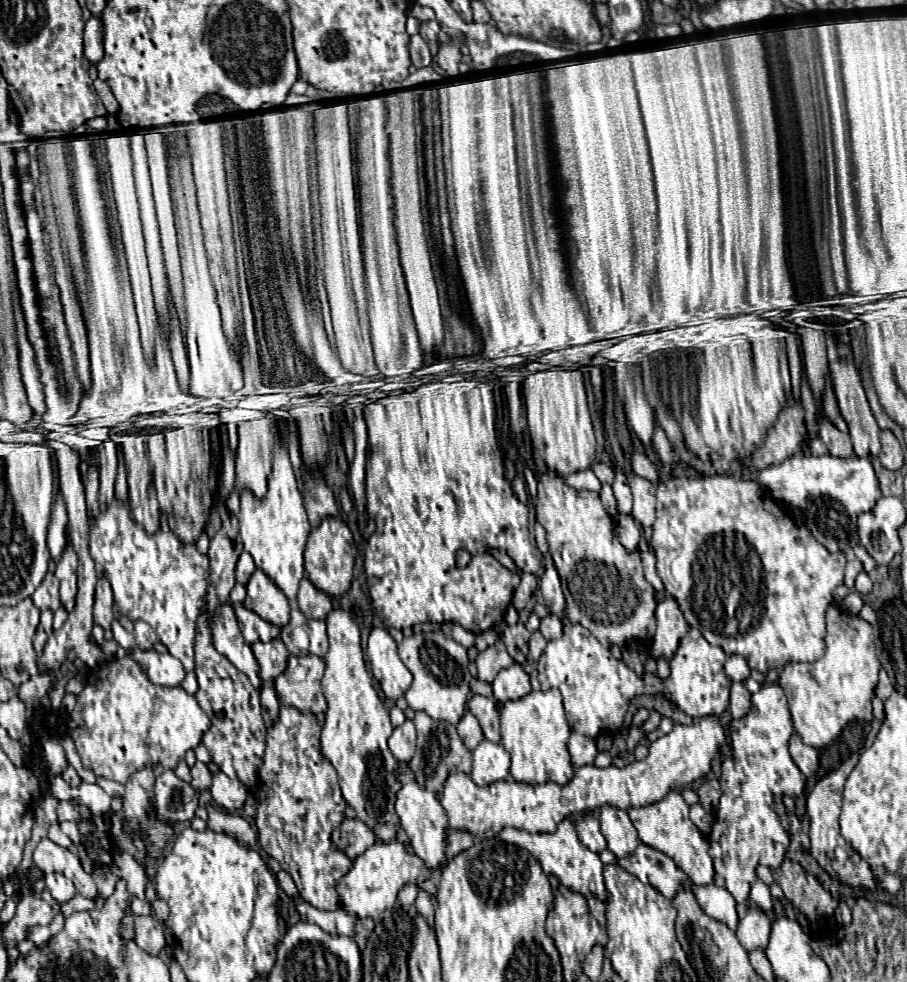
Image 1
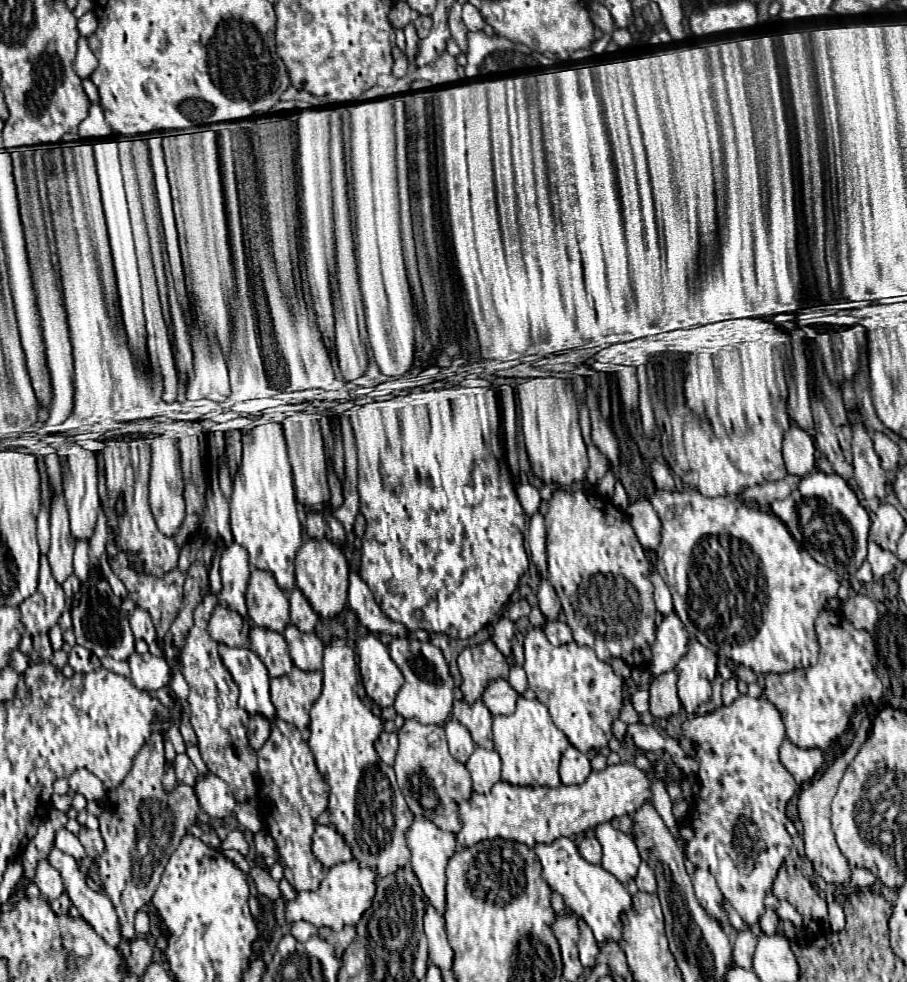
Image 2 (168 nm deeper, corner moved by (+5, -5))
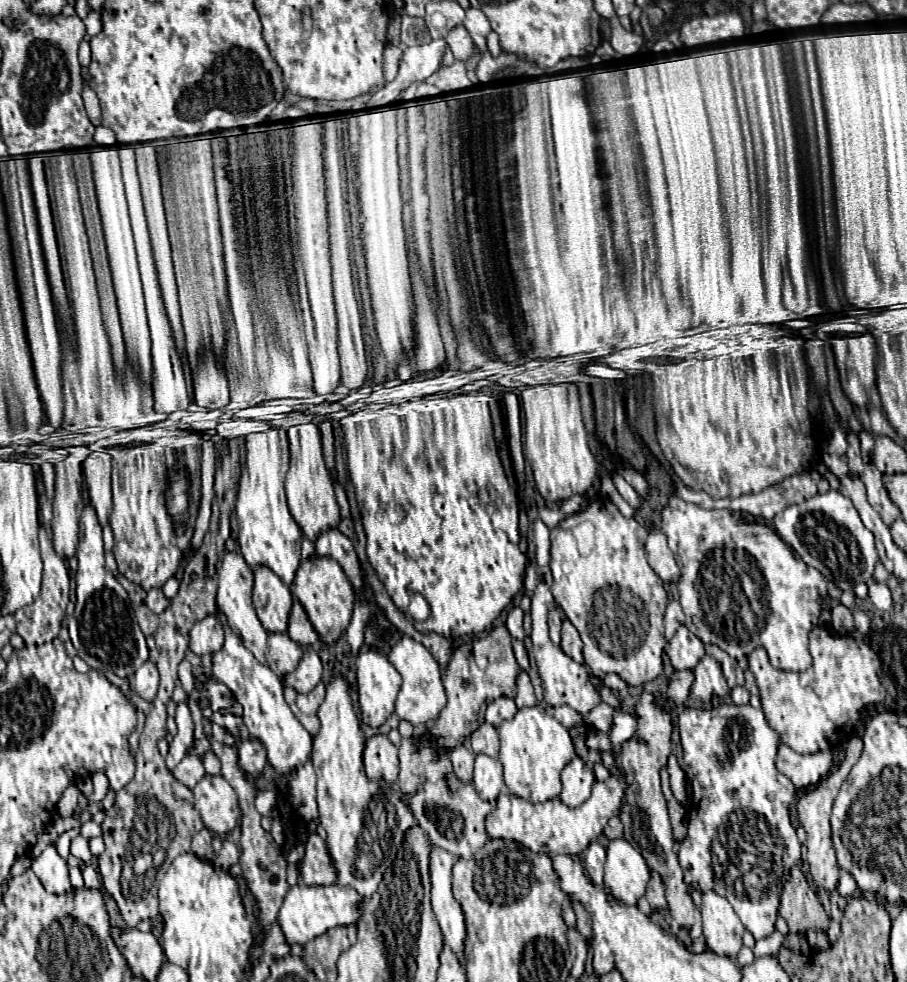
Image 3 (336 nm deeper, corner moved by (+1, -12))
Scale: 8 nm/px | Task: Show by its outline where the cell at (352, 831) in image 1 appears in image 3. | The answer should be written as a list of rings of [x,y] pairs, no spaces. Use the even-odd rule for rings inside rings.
[[[310,833],[308,837],[300,873],[306,885],[332,885],[336,881],[336,869],[332,869],[332,857],[326,849],[326,841],[318,833]]]

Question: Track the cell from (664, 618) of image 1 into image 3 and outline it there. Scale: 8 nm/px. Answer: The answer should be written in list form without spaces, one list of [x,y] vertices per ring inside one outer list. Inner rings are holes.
[[[680,625],[676,635],[666,647],[666,655],[676,671],[680,669],[694,669],[698,661],[706,655],[702,641],[686,629],[686,625]]]

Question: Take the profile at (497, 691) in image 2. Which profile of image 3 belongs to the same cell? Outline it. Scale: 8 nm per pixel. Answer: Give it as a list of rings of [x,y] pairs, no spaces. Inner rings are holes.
[[[498,697],[494,701],[488,703],[488,709],[486,709],[486,721],[494,727],[498,727],[502,721],[506,719],[512,719],[516,715],[516,703],[514,699],[510,697]]]

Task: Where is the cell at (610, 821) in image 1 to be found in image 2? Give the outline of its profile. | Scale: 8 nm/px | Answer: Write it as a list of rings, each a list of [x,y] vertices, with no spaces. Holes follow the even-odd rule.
[[[610,822],[596,826],[596,838],[604,850],[602,868],[614,874],[622,884],[626,884],[630,878],[636,878],[640,854],[634,840],[628,834],[612,828]]]

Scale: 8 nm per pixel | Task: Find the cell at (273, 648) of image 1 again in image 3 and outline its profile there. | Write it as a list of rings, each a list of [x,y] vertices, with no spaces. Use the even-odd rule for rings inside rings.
[[[270,633],[266,647],[266,665],[278,675],[284,677],[292,673],[302,657],[302,647],[296,645],[286,633]]]

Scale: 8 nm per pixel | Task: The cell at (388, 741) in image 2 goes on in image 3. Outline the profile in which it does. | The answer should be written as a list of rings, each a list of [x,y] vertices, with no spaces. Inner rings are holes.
[[[386,735],[366,739],[364,767],[370,779],[384,779],[394,783],[398,777],[398,749]]]

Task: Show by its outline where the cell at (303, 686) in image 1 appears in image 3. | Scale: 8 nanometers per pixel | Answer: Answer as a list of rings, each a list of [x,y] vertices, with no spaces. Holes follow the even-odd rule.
[[[324,683],[316,685],[310,693],[296,693],[292,687],[284,687],[284,699],[290,705],[292,713],[296,715],[296,719],[302,723],[302,727],[310,735],[316,735],[320,729],[316,711],[324,701]]]

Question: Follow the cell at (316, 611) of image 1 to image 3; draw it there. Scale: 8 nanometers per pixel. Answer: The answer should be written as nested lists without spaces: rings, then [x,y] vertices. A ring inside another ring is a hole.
[[[294,599],[294,605],[292,605],[292,613],[290,613],[290,621],[288,621],[288,635],[292,641],[296,641],[304,647],[312,645],[318,639],[318,633],[314,631],[312,623],[298,599]]]

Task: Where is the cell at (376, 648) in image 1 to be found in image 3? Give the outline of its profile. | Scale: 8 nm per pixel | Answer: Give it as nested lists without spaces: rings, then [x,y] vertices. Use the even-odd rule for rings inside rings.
[[[366,649],[358,653],[356,677],[362,721],[370,727],[378,727],[394,713],[394,701],[400,691],[400,673],[396,673],[386,655]]]

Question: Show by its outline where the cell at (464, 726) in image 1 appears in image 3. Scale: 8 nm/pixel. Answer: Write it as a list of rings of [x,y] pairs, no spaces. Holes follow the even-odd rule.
[[[458,745],[450,753],[450,761],[454,765],[454,773],[460,781],[472,781],[472,767],[474,767],[474,753],[466,745]]]

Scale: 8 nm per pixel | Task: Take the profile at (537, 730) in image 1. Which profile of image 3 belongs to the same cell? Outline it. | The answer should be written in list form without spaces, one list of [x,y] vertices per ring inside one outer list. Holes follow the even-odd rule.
[[[524,707],[518,709],[514,719],[504,721],[498,727],[498,735],[499,759],[504,765],[504,781],[508,791],[532,803],[558,797],[562,791],[560,771],[576,755],[570,731],[542,707]]]

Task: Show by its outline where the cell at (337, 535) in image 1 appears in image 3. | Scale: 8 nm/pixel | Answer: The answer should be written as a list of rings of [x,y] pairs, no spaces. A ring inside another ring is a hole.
[[[312,555],[310,559],[302,561],[294,579],[294,595],[300,599],[302,607],[306,609],[308,619],[312,621],[316,633],[326,643],[334,643],[344,633],[344,629],[348,627],[352,619],[356,595],[354,595],[352,583],[348,581],[338,561],[330,557],[320,557],[320,555]]]

